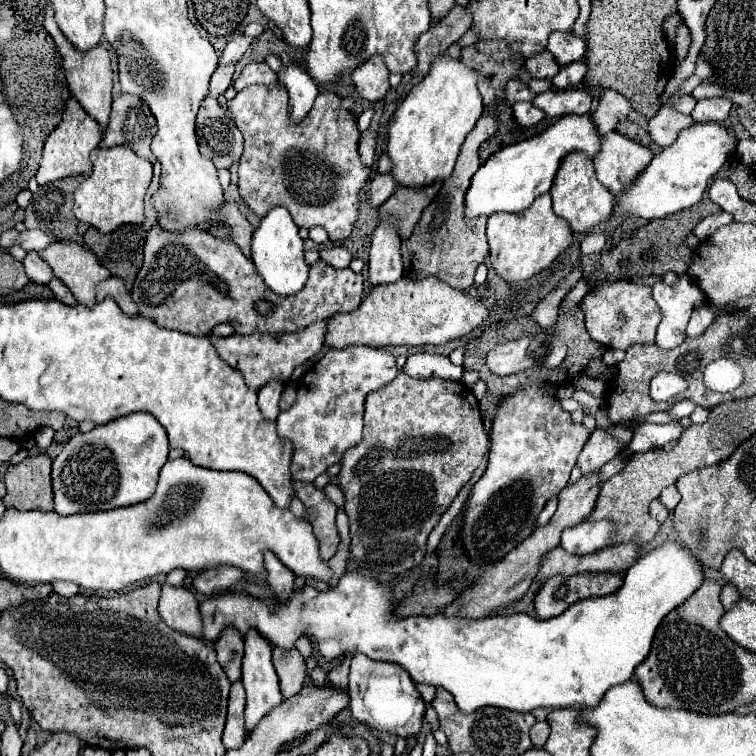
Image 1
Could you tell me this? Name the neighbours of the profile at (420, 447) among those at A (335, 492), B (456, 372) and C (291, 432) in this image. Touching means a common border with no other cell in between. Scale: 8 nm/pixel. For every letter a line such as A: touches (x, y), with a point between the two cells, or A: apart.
A: touches (344, 494)
B: touches (429, 378)
C: touches (363, 416)

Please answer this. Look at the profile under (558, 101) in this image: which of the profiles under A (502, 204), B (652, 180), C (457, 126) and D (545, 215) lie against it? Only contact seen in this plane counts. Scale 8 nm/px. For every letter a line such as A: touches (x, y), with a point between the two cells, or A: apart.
A: touches (573, 113)
B: apart
C: apart
D: apart

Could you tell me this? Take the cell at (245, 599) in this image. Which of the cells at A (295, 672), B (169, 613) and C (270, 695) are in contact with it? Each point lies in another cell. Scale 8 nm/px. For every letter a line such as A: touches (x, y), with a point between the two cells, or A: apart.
A: touches (284, 648)
B: touches (201, 621)
C: touches (260, 635)

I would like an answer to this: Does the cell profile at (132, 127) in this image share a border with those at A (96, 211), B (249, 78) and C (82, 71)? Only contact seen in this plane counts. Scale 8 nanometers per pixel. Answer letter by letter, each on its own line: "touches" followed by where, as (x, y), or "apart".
A: touches (128, 147)
B: apart
C: touches (109, 115)

